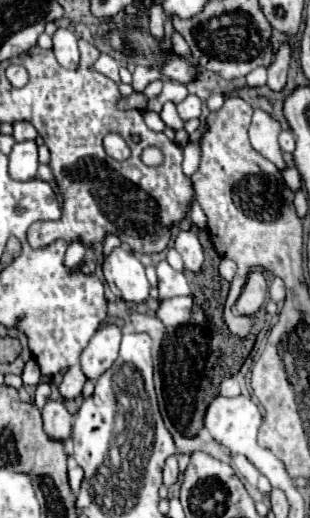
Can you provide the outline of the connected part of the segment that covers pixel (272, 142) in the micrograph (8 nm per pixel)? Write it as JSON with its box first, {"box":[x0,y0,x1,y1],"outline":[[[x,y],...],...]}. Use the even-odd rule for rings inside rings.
{"box":[250,110,288,170],"outline":[[[254,110],[252,124],[250,124],[250,142],[252,142],[252,146],[262,156],[272,160],[280,170],[286,170],[288,166],[286,166],[286,162],[282,158],[282,150],[278,146],[278,134],[280,134],[280,124],[276,120],[272,120],[266,112]]]}

